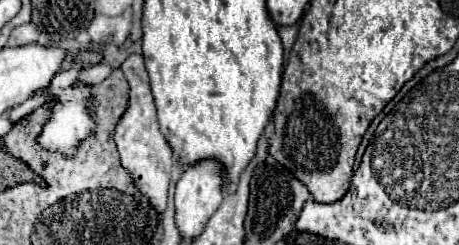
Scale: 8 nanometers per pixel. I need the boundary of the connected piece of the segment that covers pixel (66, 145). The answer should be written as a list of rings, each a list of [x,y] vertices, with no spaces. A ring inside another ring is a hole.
[[[84,51],[80,53],[80,59],[74,63],[72,69],[62,69],[50,83],[48,91],[54,93],[56,97],[56,105],[52,109],[52,117],[50,121],[44,125],[42,129],[42,135],[40,135],[40,143],[44,149],[48,151],[60,151],[64,155],[72,155],[76,145],[88,137],[92,133],[92,127],[94,127],[94,121],[92,121],[92,111],[88,107],[88,97],[90,97],[90,87],[70,87],[70,83],[78,77],[78,71],[82,67],[88,67],[88,65],[96,65],[100,61],[100,53],[94,53],[94,51]]]

